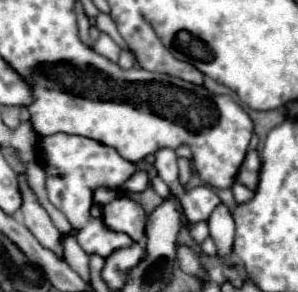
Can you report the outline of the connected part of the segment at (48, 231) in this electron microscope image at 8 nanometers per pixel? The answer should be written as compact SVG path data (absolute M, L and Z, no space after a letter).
M19 174L19 186L21 186L21 196L23 196L23 216L25 216L25 226L33 236L39 240L43 248L49 248L57 256L63 258L63 242L61 242L61 232L53 226L49 214L37 204L35 194L27 186L27 176Z

